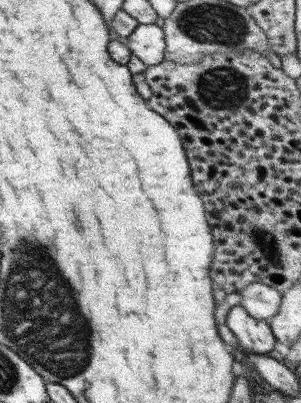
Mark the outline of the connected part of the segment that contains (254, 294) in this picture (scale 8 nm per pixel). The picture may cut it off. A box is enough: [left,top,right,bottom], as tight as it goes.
[239,282,281,324]

